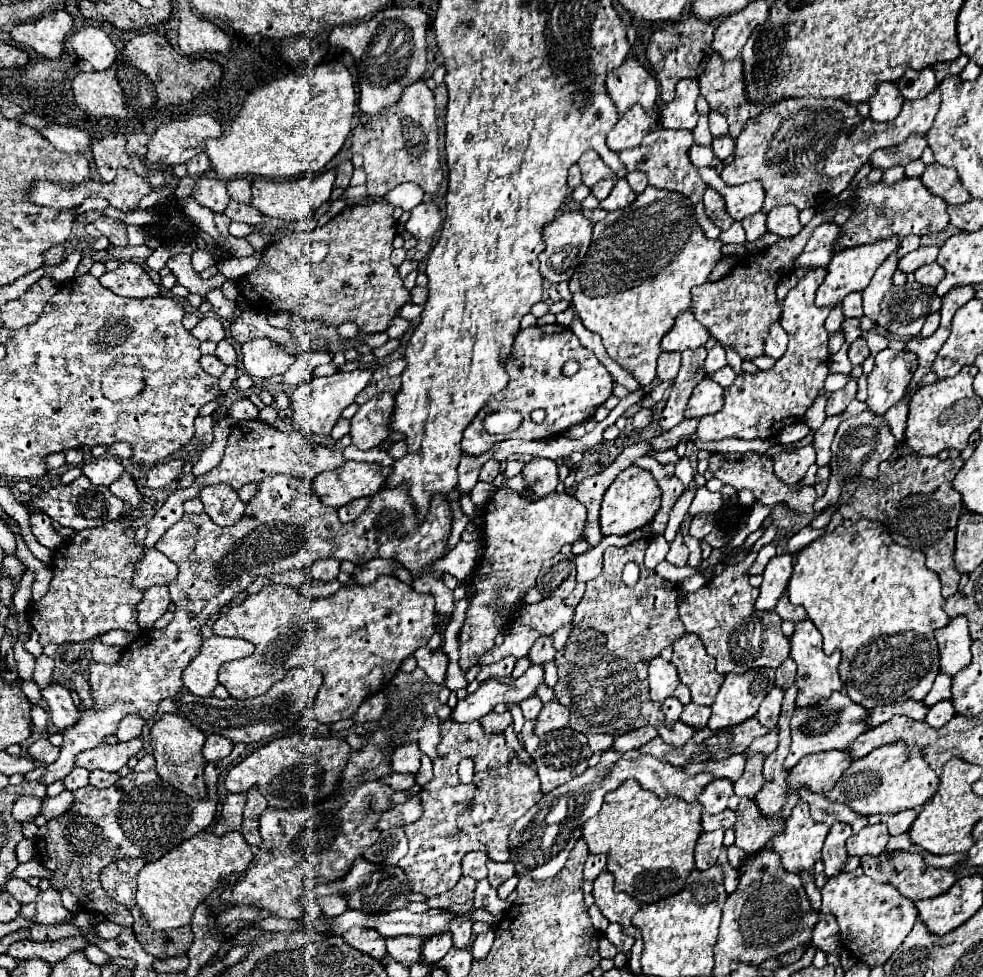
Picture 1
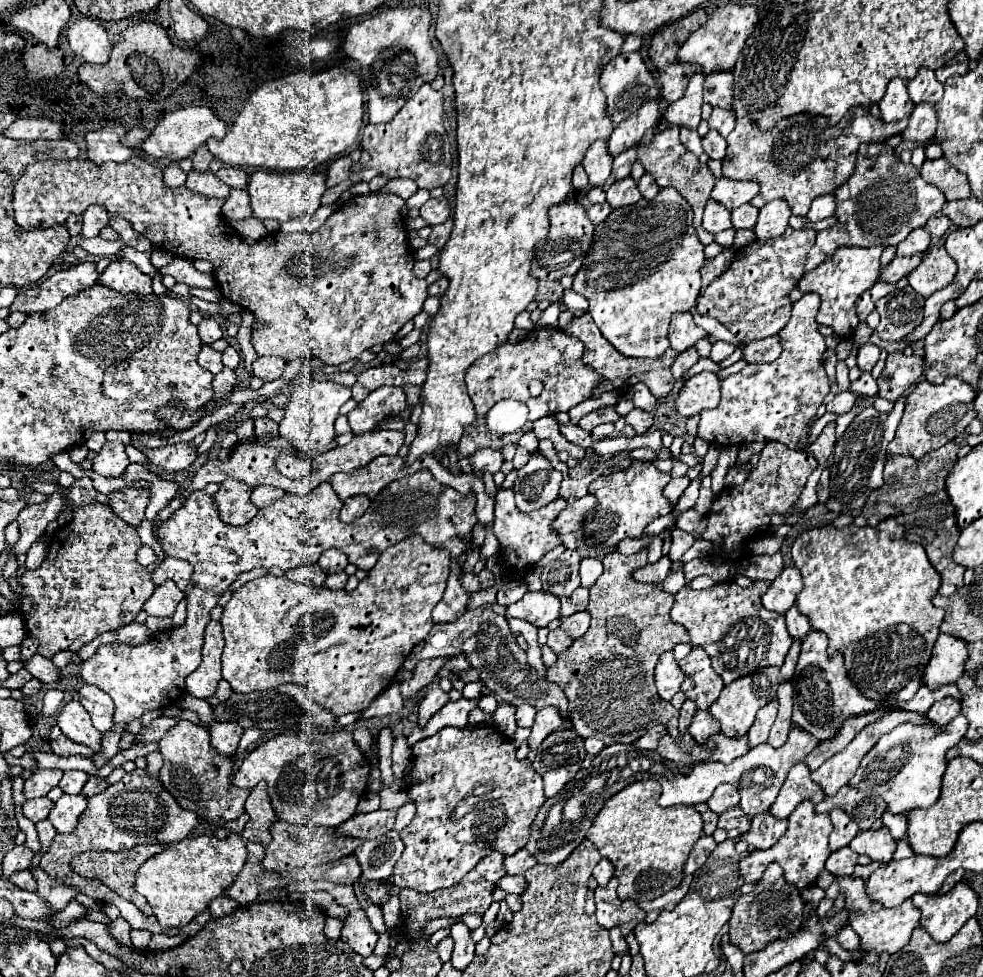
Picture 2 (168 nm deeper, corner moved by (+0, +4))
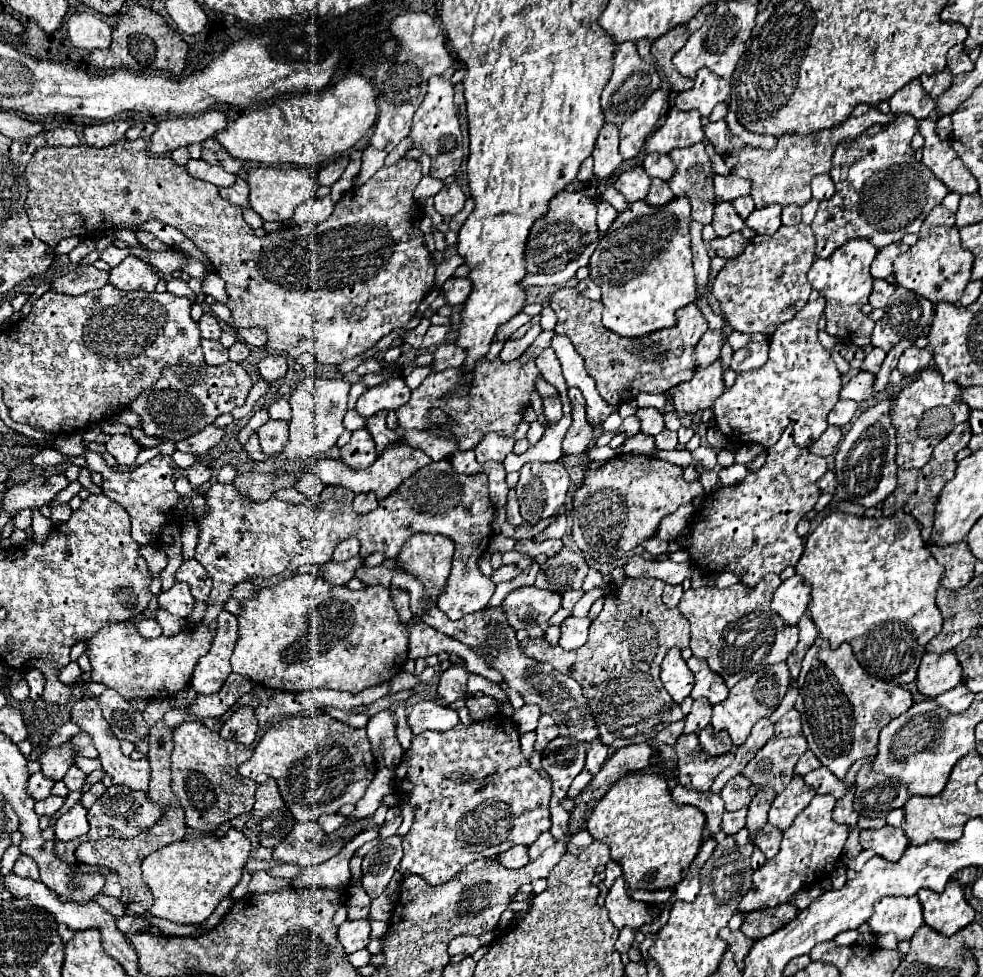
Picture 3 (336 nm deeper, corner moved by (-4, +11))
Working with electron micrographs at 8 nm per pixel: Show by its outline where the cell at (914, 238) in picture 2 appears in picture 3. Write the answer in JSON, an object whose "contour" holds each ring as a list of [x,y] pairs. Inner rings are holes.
{"contour":[[[940,204],[940,206],[936,206],[936,208],[928,214],[928,218],[924,220],[924,224],[922,224],[918,236],[920,236],[920,238],[926,238],[932,224],[934,224],[934,226],[954,226],[954,222],[956,222],[954,214],[952,214],[950,210],[946,210],[946,208]]]}

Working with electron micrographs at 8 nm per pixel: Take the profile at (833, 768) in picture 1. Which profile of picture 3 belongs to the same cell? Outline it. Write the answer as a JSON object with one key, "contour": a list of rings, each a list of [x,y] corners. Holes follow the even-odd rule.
{"contour":[[[794,776],[786,790],[774,798],[768,812],[768,822],[780,830],[786,830],[814,796],[816,790],[810,788],[802,776]]]}

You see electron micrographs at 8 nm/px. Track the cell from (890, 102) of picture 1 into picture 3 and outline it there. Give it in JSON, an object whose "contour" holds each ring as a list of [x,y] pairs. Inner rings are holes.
{"contour":[[[920,80],[908,82],[904,88],[900,88],[890,100],[892,114],[910,114],[914,118],[928,118],[934,110],[934,100],[924,94]]]}

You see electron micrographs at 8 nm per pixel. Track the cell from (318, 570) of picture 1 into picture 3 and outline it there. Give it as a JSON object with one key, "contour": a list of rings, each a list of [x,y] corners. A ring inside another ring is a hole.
{"contour":[[[348,538],[344,542],[340,542],[332,554],[332,560],[334,562],[344,562],[344,560],[350,560],[354,556],[358,556],[358,550],[360,550],[360,542],[356,538]]]}

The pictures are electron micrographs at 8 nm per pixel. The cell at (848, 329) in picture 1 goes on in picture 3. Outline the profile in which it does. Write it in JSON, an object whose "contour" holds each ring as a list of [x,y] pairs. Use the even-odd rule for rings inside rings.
{"contour":[[[876,280],[876,282],[874,282],[874,290],[872,290],[872,294],[870,294],[870,304],[872,304],[872,308],[884,308],[894,290],[896,290],[894,284],[890,284],[890,282],[886,282],[886,280]]]}

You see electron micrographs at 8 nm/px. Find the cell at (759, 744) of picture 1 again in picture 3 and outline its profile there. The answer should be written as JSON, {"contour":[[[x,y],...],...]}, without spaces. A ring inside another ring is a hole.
{"contour":[[[790,710],[786,716],[782,716],[776,724],[774,724],[774,736],[776,738],[788,738],[794,734],[800,734],[800,714],[796,710]]]}

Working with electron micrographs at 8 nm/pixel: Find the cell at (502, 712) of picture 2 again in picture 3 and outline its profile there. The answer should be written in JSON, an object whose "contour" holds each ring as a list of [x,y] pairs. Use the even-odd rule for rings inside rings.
{"contour":[[[470,674],[470,676],[468,676],[466,692],[468,692],[470,696],[476,694],[476,692],[484,692],[484,694],[490,694],[490,696],[494,696],[494,698],[498,698],[498,700],[502,700],[502,702],[508,704],[508,696],[506,696],[506,692],[504,692],[498,684],[490,682],[490,680],[486,680],[486,678],[478,676],[478,674]]]}

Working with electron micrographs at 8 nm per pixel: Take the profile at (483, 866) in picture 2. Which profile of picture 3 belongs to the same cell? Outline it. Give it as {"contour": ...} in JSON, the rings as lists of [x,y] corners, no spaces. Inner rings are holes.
{"contour":[[[512,846],[506,852],[502,852],[496,860],[504,868],[522,868],[530,860],[528,858],[528,848],[526,846]]]}

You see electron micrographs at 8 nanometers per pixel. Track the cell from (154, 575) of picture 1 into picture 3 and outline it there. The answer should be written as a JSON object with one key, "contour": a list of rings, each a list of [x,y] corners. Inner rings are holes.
{"contour":[[[186,560],[182,562],[182,566],[176,570],[176,580],[190,584],[192,596],[196,600],[206,600],[206,596],[210,594],[212,588],[212,580],[208,576],[208,572],[202,568],[202,564],[198,560]]]}

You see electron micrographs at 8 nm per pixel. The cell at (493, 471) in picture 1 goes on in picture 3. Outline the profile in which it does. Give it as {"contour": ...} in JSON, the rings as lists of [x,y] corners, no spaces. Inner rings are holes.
{"contour":[[[486,434],[478,442],[478,446],[474,448],[476,460],[480,464],[488,462],[488,460],[502,462],[512,452],[512,446],[514,446],[514,438],[504,438],[504,436],[498,436],[498,434]]]}

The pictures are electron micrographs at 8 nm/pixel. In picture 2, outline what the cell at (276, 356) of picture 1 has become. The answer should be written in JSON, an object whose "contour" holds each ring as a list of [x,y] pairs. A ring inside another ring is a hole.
{"contour":[[[260,357],[254,363],[254,375],[260,377],[264,383],[276,381],[276,379],[280,379],[284,365],[286,365],[286,361],[280,357]]]}

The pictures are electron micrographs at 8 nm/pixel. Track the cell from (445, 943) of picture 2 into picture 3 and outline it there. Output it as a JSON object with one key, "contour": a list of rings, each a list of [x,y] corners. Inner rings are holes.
{"contour":[[[456,936],[454,940],[450,940],[448,944],[448,954],[456,956],[456,954],[474,954],[480,948],[480,940],[476,936]]]}

